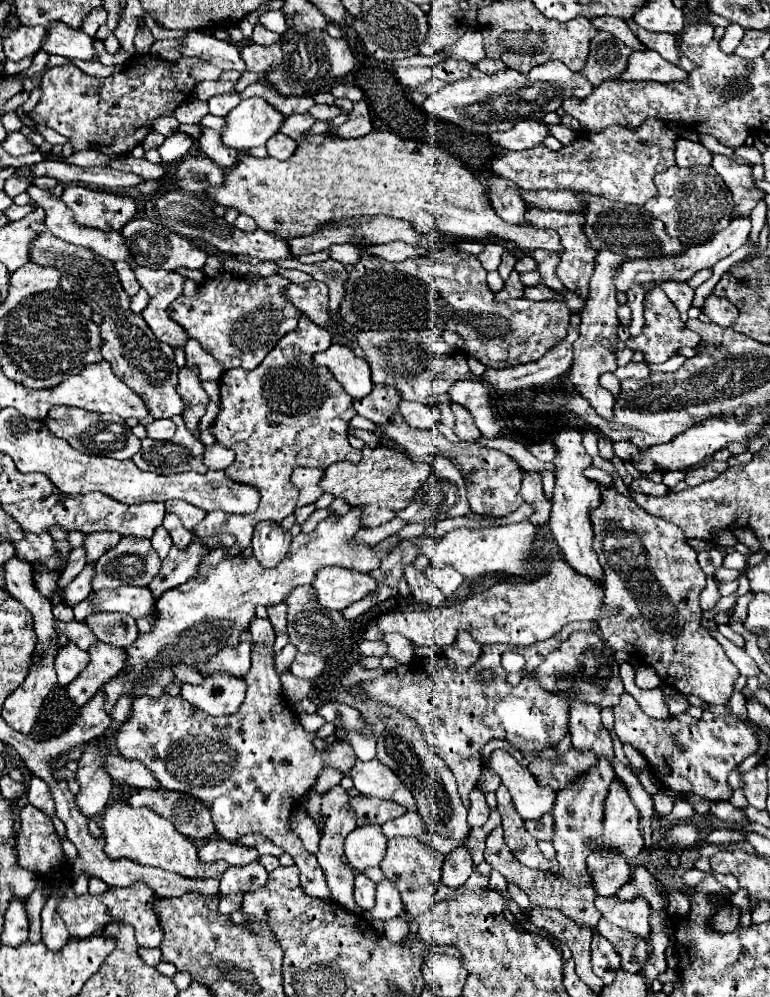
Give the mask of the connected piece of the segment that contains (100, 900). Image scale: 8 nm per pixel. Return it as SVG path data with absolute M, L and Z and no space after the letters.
M134 884L130 888L108 888L100 896L90 896L90 894L76 896L72 892L72 888L68 888L66 900L62 900L58 904L58 914L66 922L72 938L84 938L84 936L98 934L106 924L118 920L118 922L126 922L126 924L134 926L136 940L138 940L140 946L154 948L154 946L160 946L164 932L158 924L158 918L156 918L154 910L152 910L152 902L154 902L154 894L146 884Z

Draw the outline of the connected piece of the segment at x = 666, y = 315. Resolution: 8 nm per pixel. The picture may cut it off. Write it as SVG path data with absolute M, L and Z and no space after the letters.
M658 286L650 288L648 294L646 294L644 319L642 334L626 344L632 350L642 350L644 352L644 362L666 362L670 356L674 356L676 350L680 350L684 346L694 348L700 342L700 336L696 332L686 330L684 322L680 320L678 310L674 308L674 304L668 300L668 296L664 296L664 292Z

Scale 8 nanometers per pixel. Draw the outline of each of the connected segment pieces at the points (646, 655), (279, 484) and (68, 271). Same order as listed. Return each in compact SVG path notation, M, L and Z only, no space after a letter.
M600 484L600 496L602 496L600 506L590 512L594 546L626 548L626 556L620 558L614 552L608 552L610 554L608 558L606 552L604 558L600 556L600 562L604 562L604 584L606 584L604 602L608 606L622 608L618 616L606 620L606 626L600 626L602 638L612 650L624 650L632 656L642 658L648 666L652 666L658 672L658 676L664 680L666 686L672 686L682 694L704 698L710 704L726 704L740 672L724 654L722 646L708 634L706 628L700 626L702 618L700 592L706 588L706 578L698 566L698 552L688 544L688 538L680 528L644 512L644 508L634 504L630 498L618 494L614 488Z
M300 316L298 328L288 332L276 348L264 358L264 362L248 372L242 368L226 370L220 378L220 414L212 426L212 434L220 446L232 448L236 452L236 460L230 468L226 468L226 476L238 484L252 484L260 492L260 506L252 514L244 516L228 516L224 522L222 518L208 518L200 522L194 528L194 534L200 538L218 536L218 534L232 534L236 538L238 548L248 548L252 540L252 532L258 522L270 520L270 522L282 522L286 516L290 516L296 508L298 492L292 484L290 476L298 466L312 466L326 470L334 462L352 462L358 464L362 458L360 450L354 452L354 448L348 442L346 426L356 414L352 408L352 398L344 392L344 388L334 380L334 376L328 372L328 368L312 364L312 354L326 350L332 344L332 336L326 328L320 328L308 316Z
M32 224L32 228L40 232L40 236L32 244L30 260L60 270L62 272L60 286L66 292L80 296L86 304L92 306L94 312L102 314L104 318L100 324L100 334L104 338L102 356L104 360L110 360L116 378L120 378L124 384L134 388L134 392L144 400L152 418L158 420L158 418L182 416L188 404L184 404L182 396L176 392L178 366L174 360L174 350L168 344L156 340L156 336L140 318L140 314L132 314L130 296L120 286L114 264L104 260L102 256L92 254L88 248L80 248L64 240L58 240L56 236L52 236L52 232L48 232L44 224Z

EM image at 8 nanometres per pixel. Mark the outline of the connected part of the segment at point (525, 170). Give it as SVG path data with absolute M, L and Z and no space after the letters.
M644 120L640 128L624 128L620 124L608 126L604 132L578 132L576 140L568 146L562 146L562 150L550 150L544 144L512 152L512 150L500 150L498 156L492 158L492 170L498 172L502 178L512 180L524 190L586 190L596 196L604 196L612 202L624 202L624 204L646 204L652 196L656 196L656 186L652 182L656 172L662 172L670 166L674 166L674 142L676 134L668 128L662 120Z

